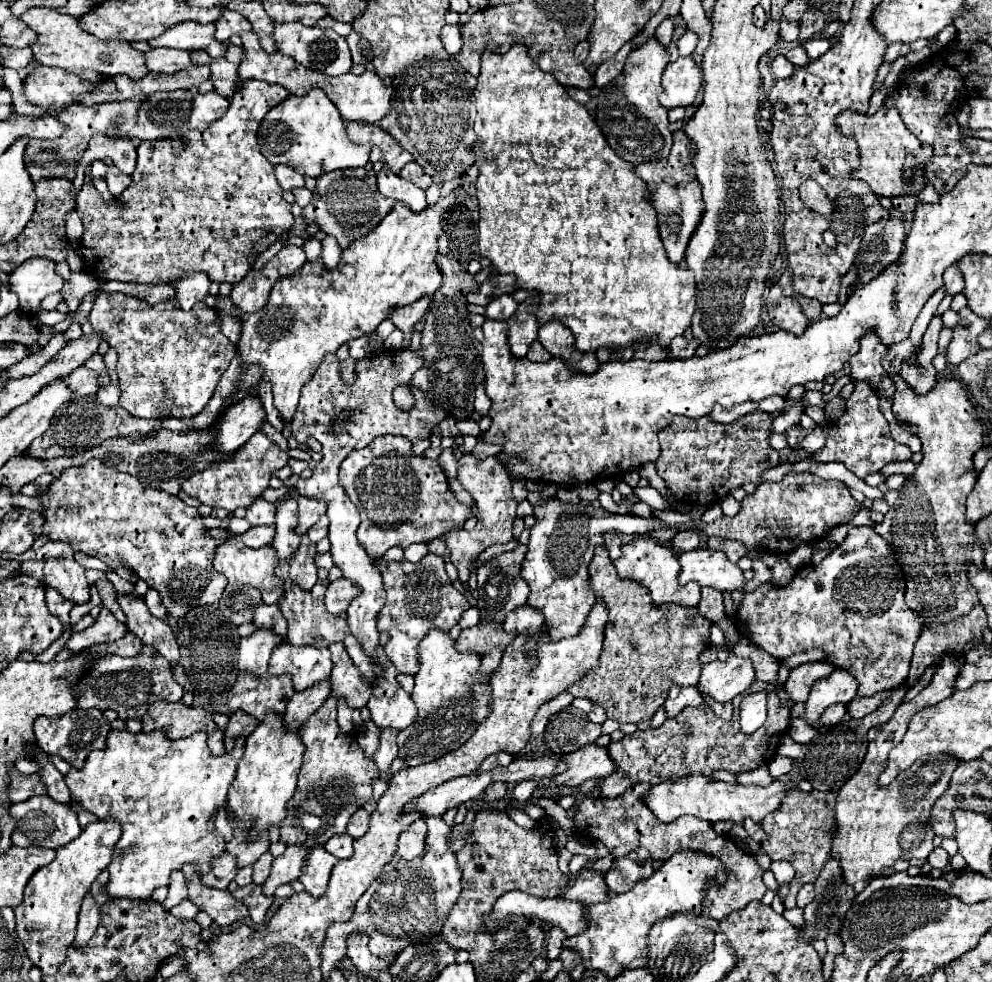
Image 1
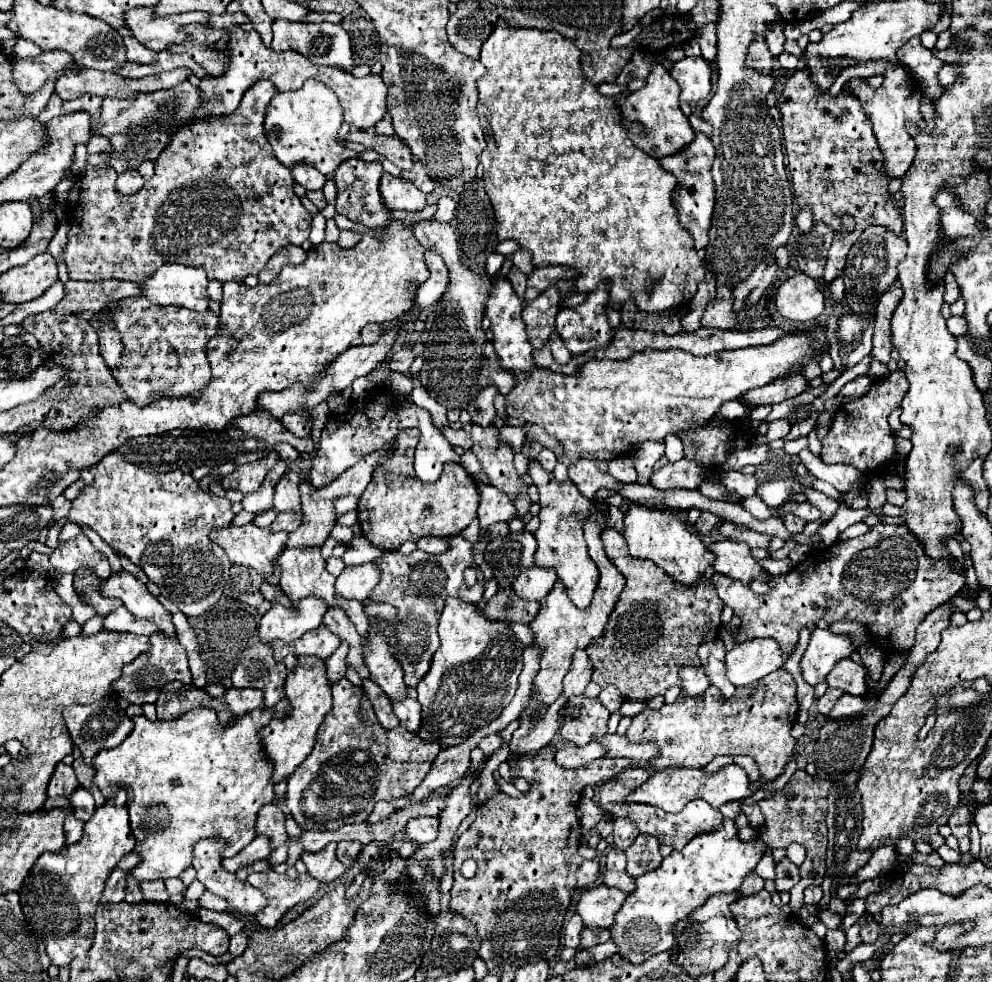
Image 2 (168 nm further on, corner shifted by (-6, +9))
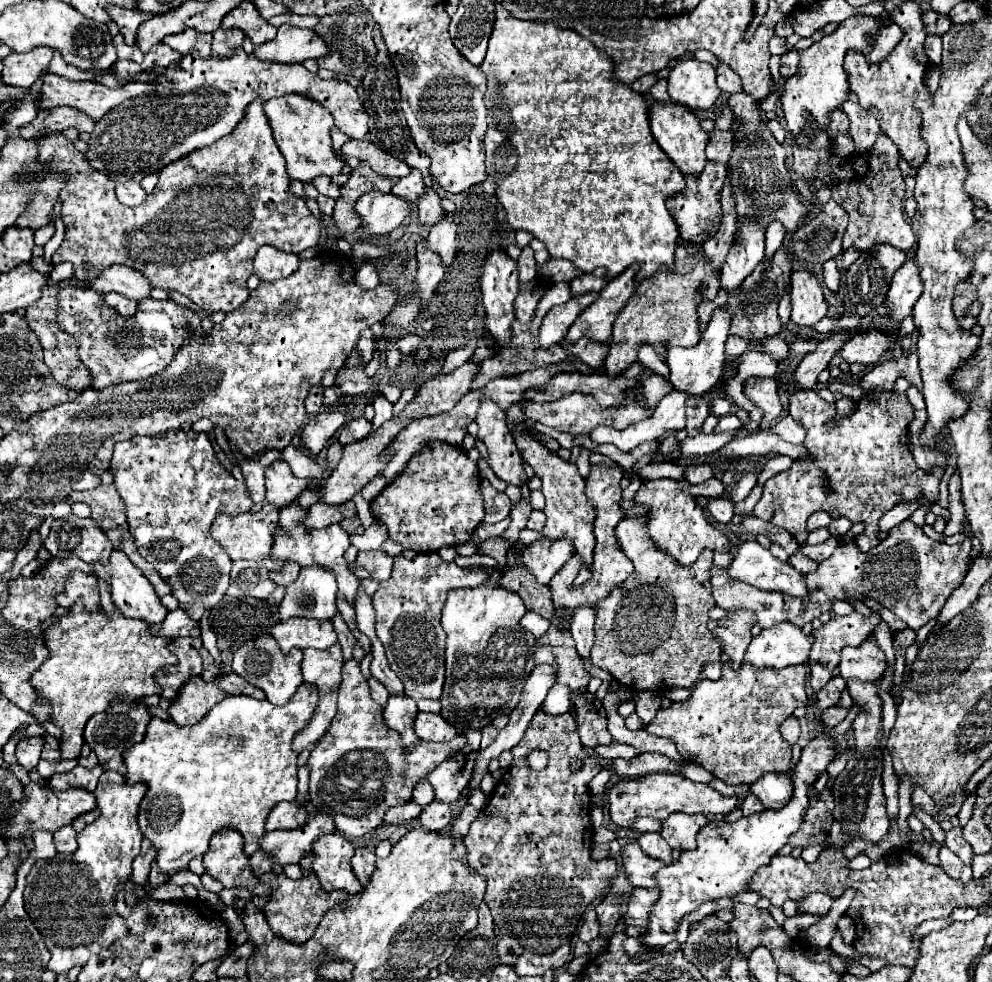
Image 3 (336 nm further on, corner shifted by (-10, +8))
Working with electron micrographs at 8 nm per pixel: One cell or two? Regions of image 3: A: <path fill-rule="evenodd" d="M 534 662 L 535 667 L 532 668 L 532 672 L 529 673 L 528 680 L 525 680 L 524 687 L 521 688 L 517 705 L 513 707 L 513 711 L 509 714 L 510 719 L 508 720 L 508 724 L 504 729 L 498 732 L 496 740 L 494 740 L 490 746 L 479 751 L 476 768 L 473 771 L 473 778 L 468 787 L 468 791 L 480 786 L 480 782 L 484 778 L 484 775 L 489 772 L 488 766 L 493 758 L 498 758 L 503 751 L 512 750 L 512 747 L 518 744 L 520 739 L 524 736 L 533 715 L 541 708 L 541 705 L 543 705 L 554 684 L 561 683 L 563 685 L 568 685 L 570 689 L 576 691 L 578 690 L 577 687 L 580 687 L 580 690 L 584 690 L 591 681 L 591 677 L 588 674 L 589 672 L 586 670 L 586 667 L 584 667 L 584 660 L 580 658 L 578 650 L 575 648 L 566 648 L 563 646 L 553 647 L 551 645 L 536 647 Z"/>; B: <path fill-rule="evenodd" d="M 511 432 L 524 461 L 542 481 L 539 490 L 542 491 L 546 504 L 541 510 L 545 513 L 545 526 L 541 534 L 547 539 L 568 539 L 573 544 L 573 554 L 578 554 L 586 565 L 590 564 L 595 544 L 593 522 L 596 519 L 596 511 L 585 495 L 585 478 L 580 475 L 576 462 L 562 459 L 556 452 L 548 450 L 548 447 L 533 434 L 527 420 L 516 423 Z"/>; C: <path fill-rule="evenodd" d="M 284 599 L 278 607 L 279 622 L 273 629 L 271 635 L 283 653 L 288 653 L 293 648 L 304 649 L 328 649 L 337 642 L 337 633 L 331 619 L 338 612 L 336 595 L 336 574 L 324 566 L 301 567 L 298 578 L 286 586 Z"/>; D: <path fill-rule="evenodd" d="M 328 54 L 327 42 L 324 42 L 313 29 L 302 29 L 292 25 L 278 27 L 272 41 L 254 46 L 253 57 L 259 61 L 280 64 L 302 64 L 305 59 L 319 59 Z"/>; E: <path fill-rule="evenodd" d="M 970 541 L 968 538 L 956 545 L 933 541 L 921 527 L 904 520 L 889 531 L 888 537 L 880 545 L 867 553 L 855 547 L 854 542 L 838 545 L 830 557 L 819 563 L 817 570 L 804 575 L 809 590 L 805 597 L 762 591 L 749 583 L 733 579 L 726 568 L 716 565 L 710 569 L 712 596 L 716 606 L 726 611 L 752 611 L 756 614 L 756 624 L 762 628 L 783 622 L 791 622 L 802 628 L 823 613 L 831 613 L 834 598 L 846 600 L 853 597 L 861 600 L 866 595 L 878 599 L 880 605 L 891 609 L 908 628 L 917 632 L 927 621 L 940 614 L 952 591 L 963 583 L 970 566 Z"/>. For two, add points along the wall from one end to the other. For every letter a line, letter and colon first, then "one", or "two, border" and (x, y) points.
A: two, border (535, 665), (543, 663), (554, 664), (556, 666), (557, 682)
B: one
C: two, border (328, 620), (291, 617), (279, 622)
D: one
E: one

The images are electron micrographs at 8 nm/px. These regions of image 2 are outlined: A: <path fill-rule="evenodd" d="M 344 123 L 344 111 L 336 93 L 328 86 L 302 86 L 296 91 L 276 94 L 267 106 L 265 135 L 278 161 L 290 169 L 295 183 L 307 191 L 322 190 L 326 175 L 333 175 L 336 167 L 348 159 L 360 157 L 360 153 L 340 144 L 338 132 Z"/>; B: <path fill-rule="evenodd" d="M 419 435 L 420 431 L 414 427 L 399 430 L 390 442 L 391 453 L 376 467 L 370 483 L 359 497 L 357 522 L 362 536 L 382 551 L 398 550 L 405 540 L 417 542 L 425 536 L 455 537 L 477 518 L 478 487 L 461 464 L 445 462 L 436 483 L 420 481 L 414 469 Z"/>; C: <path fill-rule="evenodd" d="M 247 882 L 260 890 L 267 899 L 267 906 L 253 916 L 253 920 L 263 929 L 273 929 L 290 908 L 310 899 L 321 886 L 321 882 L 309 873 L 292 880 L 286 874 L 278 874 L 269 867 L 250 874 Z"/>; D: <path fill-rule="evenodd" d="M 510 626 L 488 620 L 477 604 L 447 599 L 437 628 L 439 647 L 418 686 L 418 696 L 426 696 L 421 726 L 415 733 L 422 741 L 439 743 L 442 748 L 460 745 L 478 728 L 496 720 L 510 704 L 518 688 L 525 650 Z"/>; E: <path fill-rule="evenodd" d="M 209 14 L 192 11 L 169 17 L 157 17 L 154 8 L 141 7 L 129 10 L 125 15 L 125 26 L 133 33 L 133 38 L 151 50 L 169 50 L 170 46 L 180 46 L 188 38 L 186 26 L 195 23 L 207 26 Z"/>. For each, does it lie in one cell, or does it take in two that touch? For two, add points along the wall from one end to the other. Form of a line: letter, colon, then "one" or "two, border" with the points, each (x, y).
A: two, border (290, 169), (293, 165), (302, 161), (325, 175)
B: one
C: one
D: one
E: one

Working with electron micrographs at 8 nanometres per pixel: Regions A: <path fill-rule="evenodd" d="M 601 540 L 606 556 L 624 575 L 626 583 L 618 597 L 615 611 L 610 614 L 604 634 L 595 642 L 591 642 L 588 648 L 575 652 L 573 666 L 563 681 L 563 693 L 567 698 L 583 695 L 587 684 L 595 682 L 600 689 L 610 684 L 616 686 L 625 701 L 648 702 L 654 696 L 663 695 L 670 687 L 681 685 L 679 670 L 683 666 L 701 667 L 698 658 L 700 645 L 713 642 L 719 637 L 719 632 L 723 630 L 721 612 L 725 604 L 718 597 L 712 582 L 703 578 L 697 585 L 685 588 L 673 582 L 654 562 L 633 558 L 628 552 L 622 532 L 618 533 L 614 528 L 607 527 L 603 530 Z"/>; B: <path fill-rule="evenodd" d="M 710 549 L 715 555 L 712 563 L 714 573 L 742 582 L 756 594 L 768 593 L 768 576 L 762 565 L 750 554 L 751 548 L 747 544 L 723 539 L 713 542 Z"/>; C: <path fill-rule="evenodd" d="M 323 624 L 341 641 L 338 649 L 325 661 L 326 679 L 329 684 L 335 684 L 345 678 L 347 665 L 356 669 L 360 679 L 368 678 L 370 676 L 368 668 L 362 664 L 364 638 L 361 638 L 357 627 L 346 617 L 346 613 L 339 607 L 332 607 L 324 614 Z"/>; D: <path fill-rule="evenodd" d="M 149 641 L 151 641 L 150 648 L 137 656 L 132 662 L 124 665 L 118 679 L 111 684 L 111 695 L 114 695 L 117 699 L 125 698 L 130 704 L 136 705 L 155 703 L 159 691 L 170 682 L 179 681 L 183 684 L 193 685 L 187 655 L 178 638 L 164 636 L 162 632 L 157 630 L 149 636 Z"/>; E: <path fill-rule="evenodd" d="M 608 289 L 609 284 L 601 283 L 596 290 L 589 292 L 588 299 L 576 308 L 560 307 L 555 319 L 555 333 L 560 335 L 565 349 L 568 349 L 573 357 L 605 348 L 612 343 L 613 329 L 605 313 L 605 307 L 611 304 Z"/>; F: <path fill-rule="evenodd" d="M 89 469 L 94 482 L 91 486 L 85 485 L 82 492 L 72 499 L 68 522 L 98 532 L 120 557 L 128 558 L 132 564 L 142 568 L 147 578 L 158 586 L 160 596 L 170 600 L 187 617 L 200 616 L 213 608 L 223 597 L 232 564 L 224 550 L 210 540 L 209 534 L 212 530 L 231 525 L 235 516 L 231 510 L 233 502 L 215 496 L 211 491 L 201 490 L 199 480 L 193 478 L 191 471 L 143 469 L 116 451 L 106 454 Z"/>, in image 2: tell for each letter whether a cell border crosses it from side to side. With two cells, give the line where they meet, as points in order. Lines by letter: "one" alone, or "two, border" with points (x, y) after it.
A: two, border (585, 649), (591, 670), (591, 681)
B: one
C: two, border (341, 641), (344, 641), (348, 646), (347, 664)
D: one
E: one
F: one

